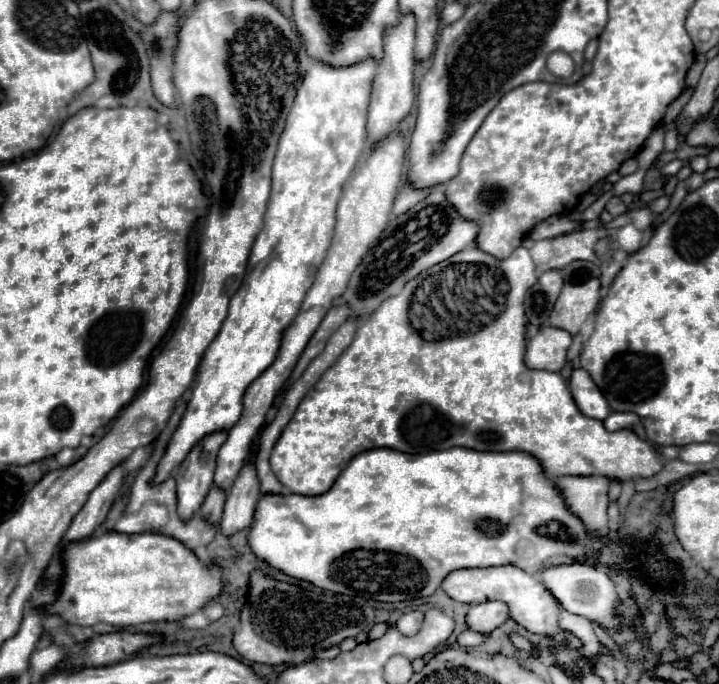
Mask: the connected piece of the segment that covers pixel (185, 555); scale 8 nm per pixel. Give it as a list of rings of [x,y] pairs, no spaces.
[[[104,533],[100,537],[90,535],[86,541],[70,541],[70,545],[62,549],[62,565],[66,565],[62,589],[58,589],[58,597],[50,605],[44,605],[42,611],[80,627],[94,627],[98,623],[136,627],[150,621],[178,621],[202,609],[222,591],[222,571],[218,567],[204,567],[186,545],[160,533]]]

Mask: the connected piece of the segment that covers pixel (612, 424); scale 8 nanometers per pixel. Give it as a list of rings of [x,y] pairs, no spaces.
[[[610,413],[610,417],[604,421],[608,431],[618,431],[618,429],[630,429],[634,431],[640,439],[646,439],[644,435],[644,425],[636,413]]]

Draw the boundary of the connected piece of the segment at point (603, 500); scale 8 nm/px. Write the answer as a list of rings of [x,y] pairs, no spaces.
[[[558,477],[554,483],[562,491],[570,511],[578,515],[594,535],[606,539],[610,477]]]

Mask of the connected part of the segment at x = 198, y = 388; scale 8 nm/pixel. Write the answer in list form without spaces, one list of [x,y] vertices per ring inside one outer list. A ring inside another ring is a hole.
[[[374,59],[340,69],[312,63],[298,87],[274,157],[272,195],[264,215],[264,229],[252,245],[242,285],[230,299],[228,317],[220,333],[208,345],[200,361],[192,397],[150,481],[150,485],[158,485],[180,467],[174,479],[178,517],[182,517],[182,521],[188,521],[200,511],[212,487],[216,453],[226,441],[226,431],[234,427],[242,415],[244,391],[272,365],[282,343],[282,333],[298,315],[302,299],[314,283],[318,265],[326,257],[334,235],[334,213],[342,185],[366,147],[366,111],[374,73]]]

